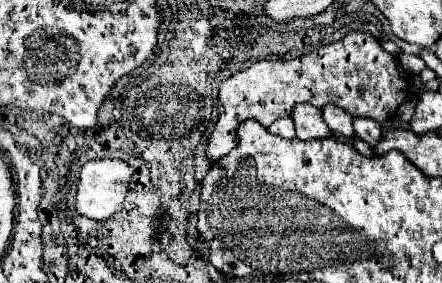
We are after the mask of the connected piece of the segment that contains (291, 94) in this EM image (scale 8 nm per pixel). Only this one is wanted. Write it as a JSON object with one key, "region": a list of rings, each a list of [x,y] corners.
{"region":[[[349,32],[343,40],[323,46],[311,54],[305,54],[287,62],[257,62],[251,68],[233,74],[219,84],[219,120],[209,136],[205,158],[215,162],[235,148],[237,126],[253,118],[261,126],[269,128],[275,120],[291,116],[295,104],[309,102],[317,108],[323,104],[335,104],[351,116],[375,118],[385,122],[407,100],[411,92],[411,74],[403,70],[399,60],[385,52],[381,44],[365,32]]]}

